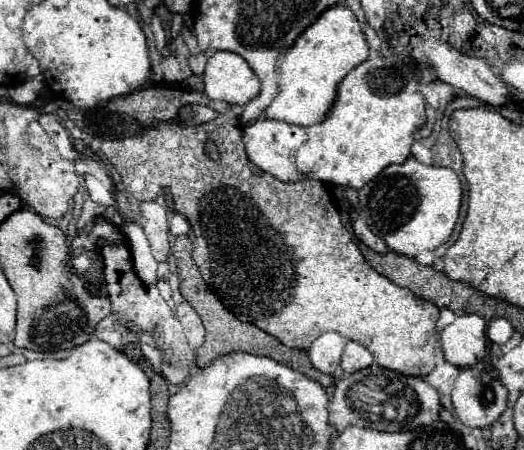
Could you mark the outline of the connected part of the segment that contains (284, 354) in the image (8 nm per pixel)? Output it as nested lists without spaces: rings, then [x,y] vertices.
[[[177,236],[175,238],[175,246],[173,246],[173,256],[177,258],[177,268],[179,268],[179,278],[181,278],[181,294],[187,298],[187,302],[193,304],[193,308],[197,310],[197,314],[201,316],[203,320],[203,326],[207,328],[207,340],[205,344],[199,348],[197,352],[197,364],[199,366],[207,366],[209,362],[213,362],[215,358],[223,356],[223,354],[229,354],[229,352],[249,352],[249,354],[259,354],[259,356],[269,356],[273,358],[275,362],[281,362],[281,364],[287,364],[295,370],[299,370],[301,374],[307,374],[307,378],[315,380],[315,382],[321,382],[325,378],[323,372],[315,370],[311,366],[311,360],[307,356],[305,350],[297,350],[297,348],[287,348],[283,346],[277,338],[273,338],[271,334],[263,332],[261,328],[253,326],[253,324],[247,324],[247,322],[241,322],[239,318],[235,318],[211,292],[209,288],[205,286],[203,278],[201,278],[201,272],[199,268],[193,264],[193,260],[189,258],[189,252],[191,250],[191,240],[187,236]]]

